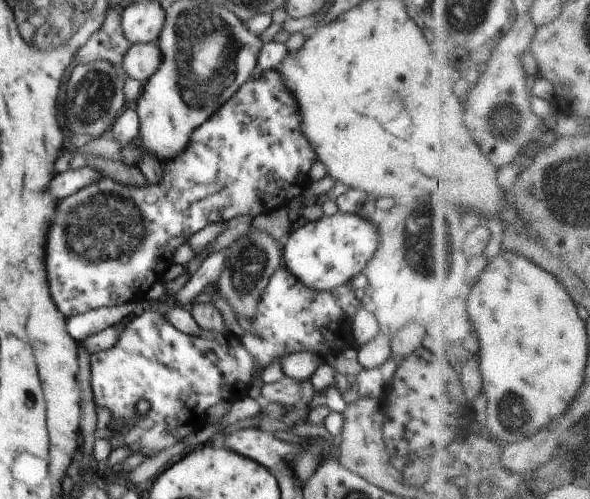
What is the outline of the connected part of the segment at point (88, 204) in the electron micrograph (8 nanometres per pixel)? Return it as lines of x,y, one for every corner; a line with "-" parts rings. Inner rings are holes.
278,70
268,71
268,73
262,72
262,76
258,77
258,79
251,78
218,111
212,113
202,125
194,129
194,133
190,135
190,143
186,145
186,149
182,149
182,153
176,159
170,159
170,161
162,163
162,179
158,179
158,183
144,183
142,187
132,187
132,185
122,185
122,183
118,183
117,180
111,179
110,177
101,176
96,183
90,183
88,187
80,189
76,195
60,201
60,205
56,209
56,215
54,215
54,223
52,223
50,233
48,233
48,247
46,247
46,271
48,271
48,281
50,281
48,287
52,291
51,297
54,299
54,305
66,317
82,315
82,313
86,313
86,311
91,311
92,309
118,306
130,301
147,305
147,296
152,285
157,282
164,282
166,271
173,265
174,253
178,250
178,247
187,244
192,235
212,223
228,222
233,218
244,215
250,215
250,217
256,218
258,215
273,211
274,209
292,207
294,201
300,198
300,195
311,185
312,181
309,178
308,172
317,160
318,157
314,153
314,149
302,137
298,103
296,103
296,99
292,96
292,93
286,89
286,85
282,83
282,75
278,73

